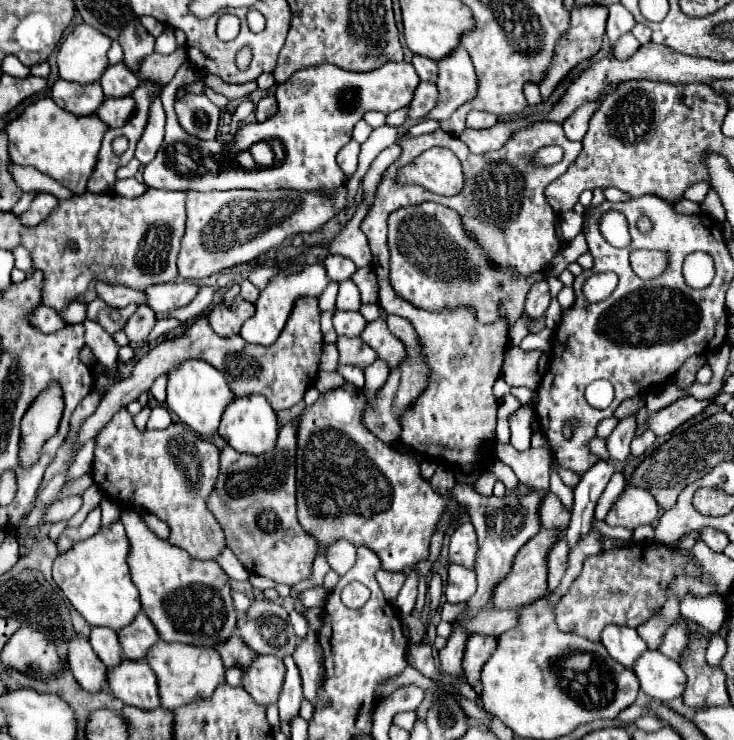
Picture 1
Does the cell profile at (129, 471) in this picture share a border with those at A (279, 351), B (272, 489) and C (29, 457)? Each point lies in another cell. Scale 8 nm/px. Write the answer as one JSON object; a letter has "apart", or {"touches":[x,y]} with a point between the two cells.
{"A":{"touches":[108,422]},"B":{"touches":[209,497]},"C":"apart"}

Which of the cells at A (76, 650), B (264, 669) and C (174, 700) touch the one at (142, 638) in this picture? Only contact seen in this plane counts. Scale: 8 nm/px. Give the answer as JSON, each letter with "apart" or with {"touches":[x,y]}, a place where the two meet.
{"A":"apart","B":"apart","C":{"touches":[150,648]}}

